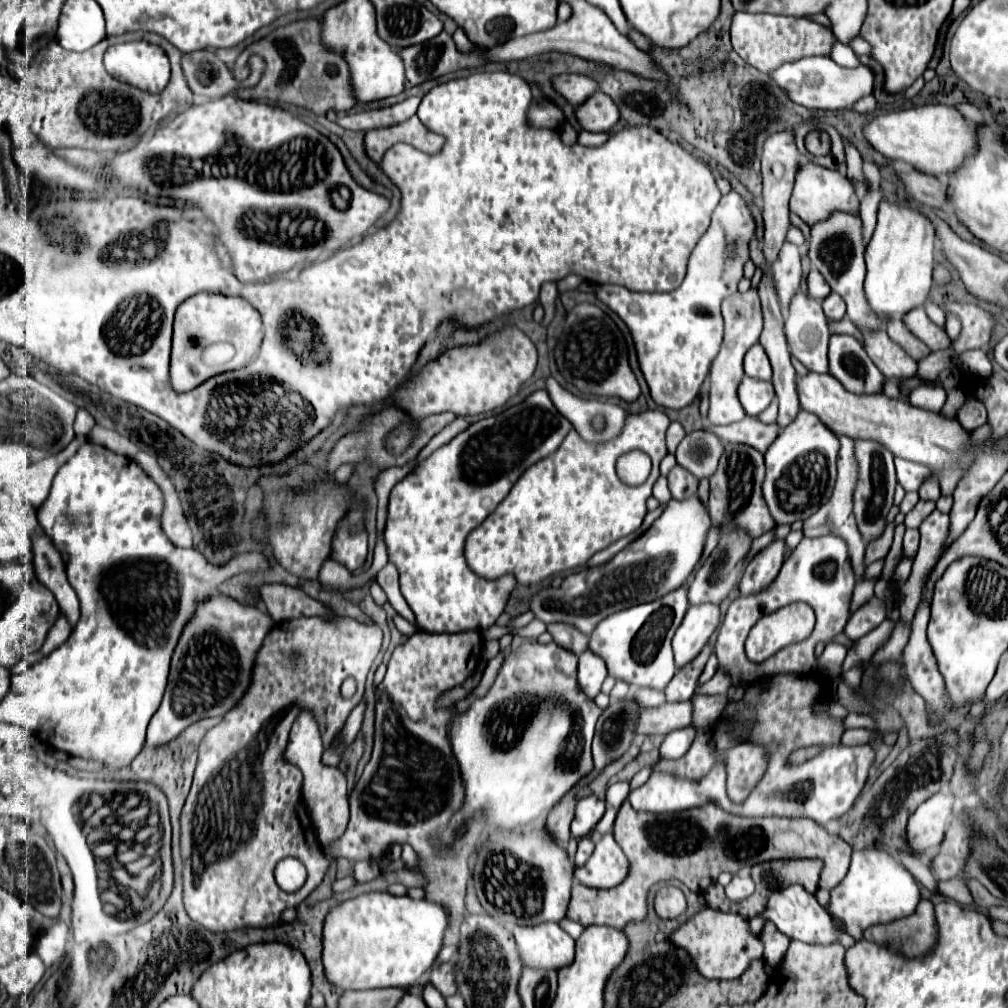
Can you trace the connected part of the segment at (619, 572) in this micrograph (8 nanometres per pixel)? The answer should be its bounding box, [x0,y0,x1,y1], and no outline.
[529,496,711,634]

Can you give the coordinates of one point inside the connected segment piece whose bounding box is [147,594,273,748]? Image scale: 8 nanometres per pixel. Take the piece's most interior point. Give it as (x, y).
(211, 669)

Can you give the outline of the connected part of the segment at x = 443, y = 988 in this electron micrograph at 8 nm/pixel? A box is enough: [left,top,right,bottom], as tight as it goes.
[431,962,457,996]

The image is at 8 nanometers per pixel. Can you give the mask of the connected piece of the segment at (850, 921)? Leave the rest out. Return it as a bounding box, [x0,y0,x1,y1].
[827,848,921,940]

